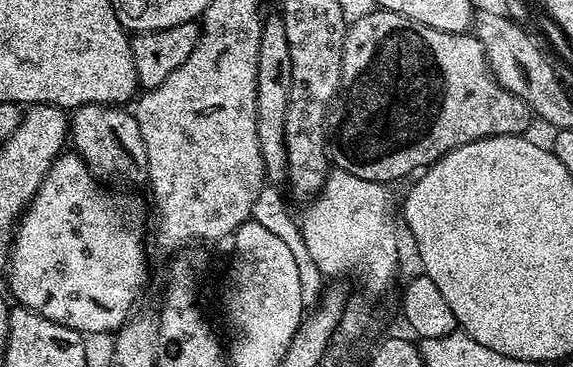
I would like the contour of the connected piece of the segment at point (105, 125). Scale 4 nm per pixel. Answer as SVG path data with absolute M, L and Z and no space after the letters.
M89 103L70 110L69 141L97 179L104 182L135 181L144 176L147 164L145 143L141 139L141 127L137 127L137 119L130 108Z

